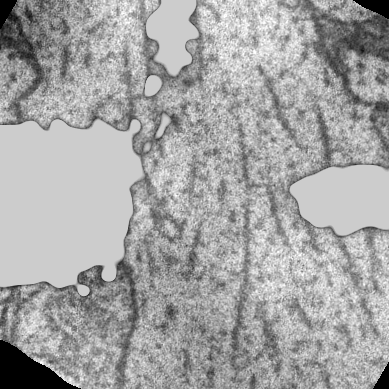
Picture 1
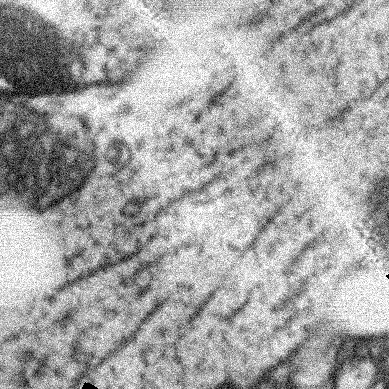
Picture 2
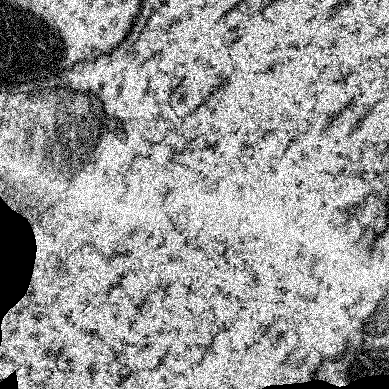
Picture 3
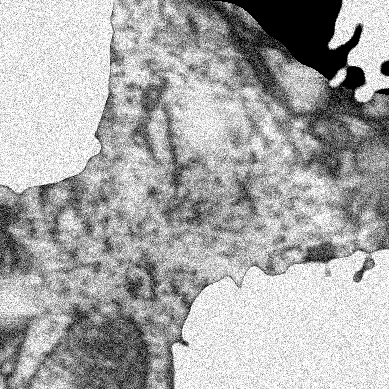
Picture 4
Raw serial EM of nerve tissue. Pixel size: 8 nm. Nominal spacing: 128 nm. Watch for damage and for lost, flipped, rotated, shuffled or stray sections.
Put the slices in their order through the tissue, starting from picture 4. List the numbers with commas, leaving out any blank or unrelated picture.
4, 1, 2, 3

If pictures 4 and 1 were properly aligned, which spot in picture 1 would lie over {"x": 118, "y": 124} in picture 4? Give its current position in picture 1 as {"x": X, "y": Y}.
{"x": 175, "y": 84}

